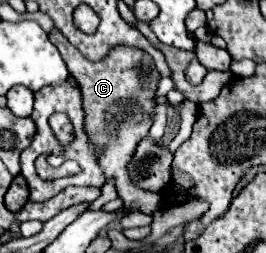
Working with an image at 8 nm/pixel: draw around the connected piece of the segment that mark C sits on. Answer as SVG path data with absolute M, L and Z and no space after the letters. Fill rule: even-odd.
M54 27L48 33L52 45L60 51L68 73L76 79L78 89L82 93L84 105L84 129L88 141L96 145L96 157L100 157L100 169L104 169L104 179L114 179L114 187L124 205L132 205L142 201L146 193L140 187L134 187L128 177L128 161L136 151L140 139L144 139L154 123L154 107L156 107L156 89L160 81L160 73L148 53L142 49L132 49L128 45L116 45L110 49L108 57L102 61L88 61L72 43L62 37L62 33Z

